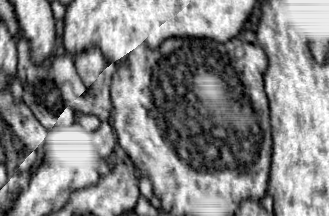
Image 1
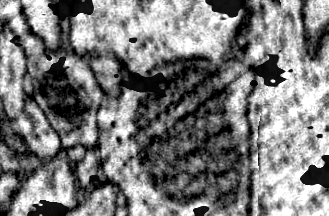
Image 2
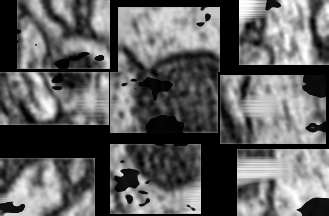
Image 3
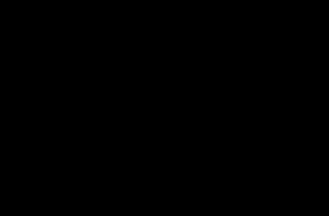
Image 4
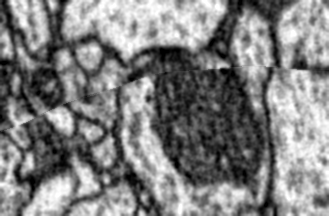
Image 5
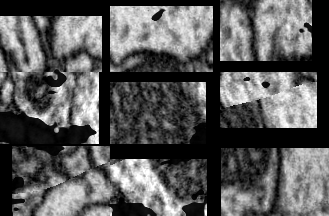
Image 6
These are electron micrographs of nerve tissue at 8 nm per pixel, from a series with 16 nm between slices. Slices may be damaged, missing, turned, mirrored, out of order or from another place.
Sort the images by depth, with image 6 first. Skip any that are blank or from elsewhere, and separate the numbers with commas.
6, 5, 1, 2, 3

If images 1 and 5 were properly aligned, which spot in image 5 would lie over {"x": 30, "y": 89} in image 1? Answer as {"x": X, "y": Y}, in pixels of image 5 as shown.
{"x": 29, "y": 79}

